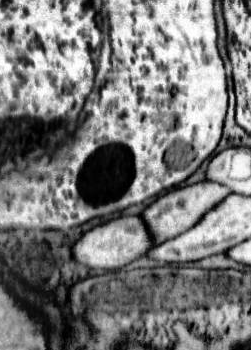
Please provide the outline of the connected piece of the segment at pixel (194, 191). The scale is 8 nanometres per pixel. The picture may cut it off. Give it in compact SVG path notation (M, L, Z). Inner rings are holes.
M202 181L202 183L196 183L196 185L188 185L188 187L168 191L166 195L158 197L152 205L148 205L144 209L142 219L144 219L146 231L150 233L150 239L154 241L154 245L160 245L168 239L174 239L176 235L194 227L198 223L198 219L202 217L202 213L206 213L206 209L212 209L218 201L222 201L228 195L230 193L226 193L226 189L222 189L222 185L214 185L212 181Z

